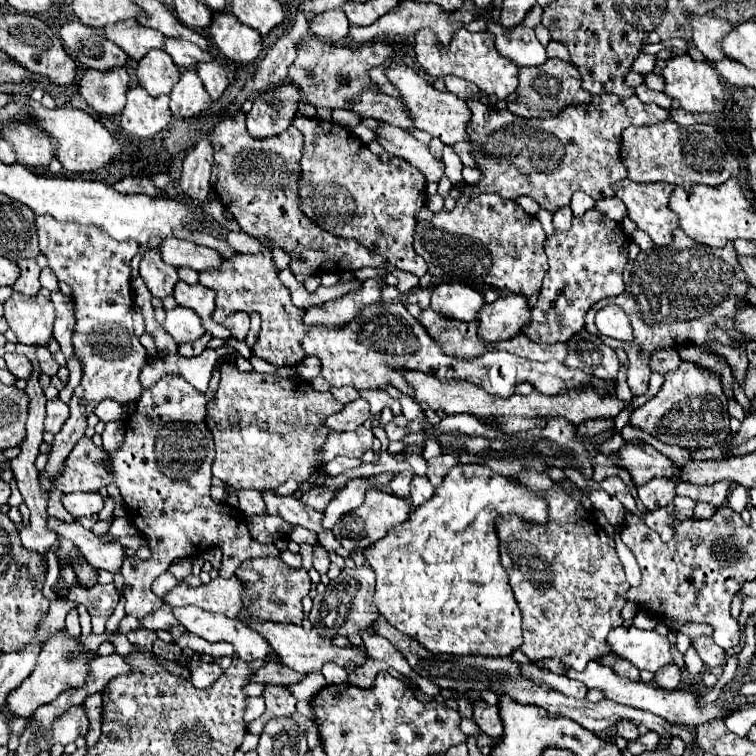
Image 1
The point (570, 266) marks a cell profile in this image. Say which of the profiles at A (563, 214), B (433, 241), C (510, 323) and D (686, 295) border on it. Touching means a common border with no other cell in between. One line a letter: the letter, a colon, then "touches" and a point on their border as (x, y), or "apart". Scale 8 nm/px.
A: touches (568, 229)
B: touches (548, 263)
C: touches (524, 321)
D: touches (623, 280)

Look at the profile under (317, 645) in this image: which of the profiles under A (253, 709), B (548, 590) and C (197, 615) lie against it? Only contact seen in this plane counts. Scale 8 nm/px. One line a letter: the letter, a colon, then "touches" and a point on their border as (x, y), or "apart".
A: apart
B: apart
C: touches (257, 633)

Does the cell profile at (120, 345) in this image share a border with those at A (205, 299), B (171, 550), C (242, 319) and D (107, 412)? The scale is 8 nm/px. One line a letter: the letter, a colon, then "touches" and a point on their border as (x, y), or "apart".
A: apart
B: touches (65, 460)
C: apart
D: touches (108, 397)

